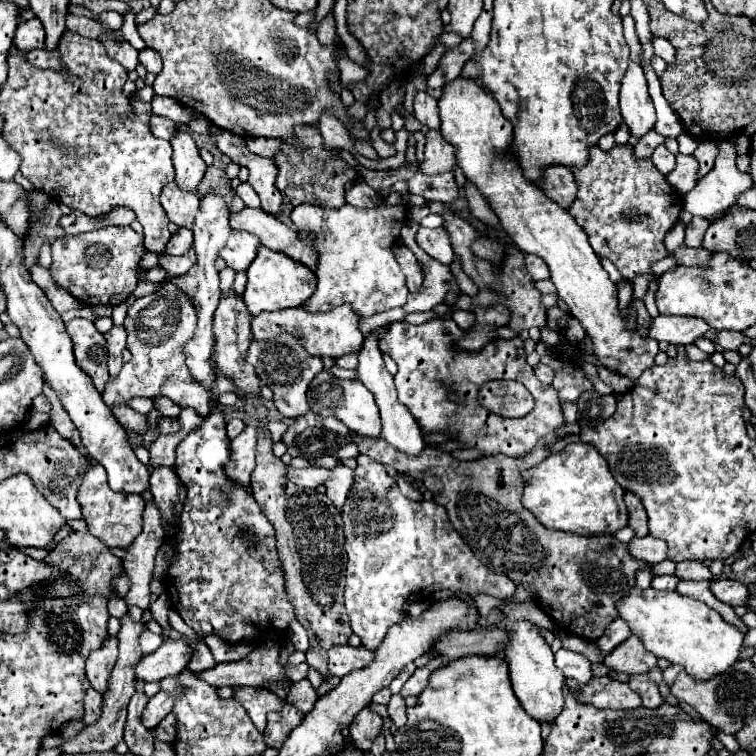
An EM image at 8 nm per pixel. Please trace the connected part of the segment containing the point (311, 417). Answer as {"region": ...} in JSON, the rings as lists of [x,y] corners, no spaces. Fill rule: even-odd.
{"region":[[[315,412],[291,420],[281,442],[289,448],[291,456],[301,456],[305,460],[315,460],[319,456],[333,456],[343,444],[347,444],[351,430],[345,428],[337,418],[321,418]]]}

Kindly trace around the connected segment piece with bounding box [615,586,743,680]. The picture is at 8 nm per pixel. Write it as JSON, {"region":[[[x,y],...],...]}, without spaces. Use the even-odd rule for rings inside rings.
{"region":[[[633,586],[631,592],[615,604],[615,608],[619,618],[627,622],[629,630],[641,638],[651,654],[683,666],[687,674],[697,680],[709,680],[739,660],[743,634],[735,626],[727,624],[713,608],[695,598],[667,590],[641,590],[639,586]]]}

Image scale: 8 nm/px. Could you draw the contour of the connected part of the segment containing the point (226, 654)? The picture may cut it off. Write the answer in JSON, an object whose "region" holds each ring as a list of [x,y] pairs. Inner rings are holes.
{"region":[[[205,636],[205,644],[211,648],[211,654],[215,656],[215,662],[241,660],[249,652],[247,644],[231,644],[231,642],[221,640],[219,636]]]}

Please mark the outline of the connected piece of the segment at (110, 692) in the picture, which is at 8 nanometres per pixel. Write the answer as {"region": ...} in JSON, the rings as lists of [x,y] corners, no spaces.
{"region":[[[129,612],[121,616],[121,630],[117,634],[119,640],[119,658],[113,668],[113,674],[109,678],[109,688],[103,694],[103,712],[101,718],[95,724],[85,726],[77,736],[73,738],[61,738],[59,734],[51,734],[43,740],[43,748],[59,748],[65,754],[77,754],[77,752],[111,752],[121,740],[123,740],[123,728],[125,728],[125,716],[127,716],[127,704],[131,696],[135,694],[135,666],[139,658],[143,656],[141,646],[139,646],[139,634],[147,628],[145,620],[135,622]]]}

